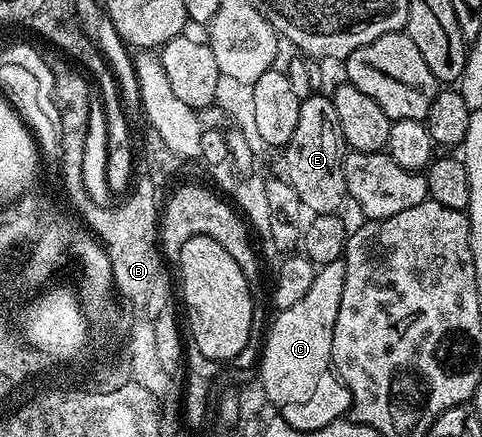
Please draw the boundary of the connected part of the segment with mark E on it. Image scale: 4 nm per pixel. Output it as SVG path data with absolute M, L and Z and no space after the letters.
M314 94L302 100L299 106L299 123L291 142L285 145L285 172L287 181L301 200L302 209L310 213L336 213L337 207L347 200L347 178L345 177L345 154L347 145L343 130L339 130L339 113L332 99L325 94Z

